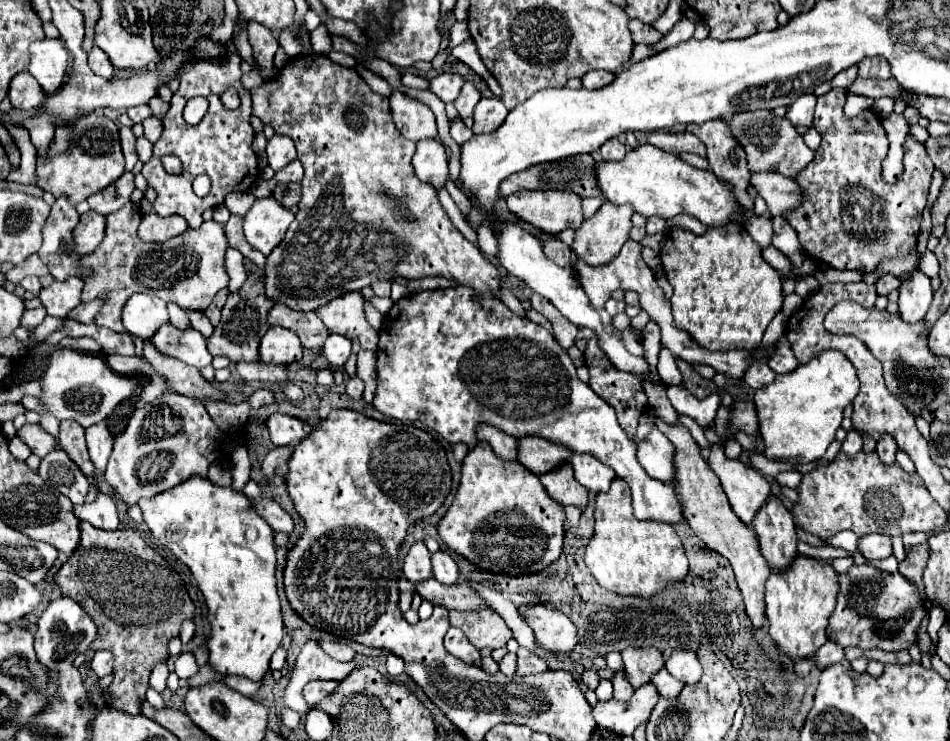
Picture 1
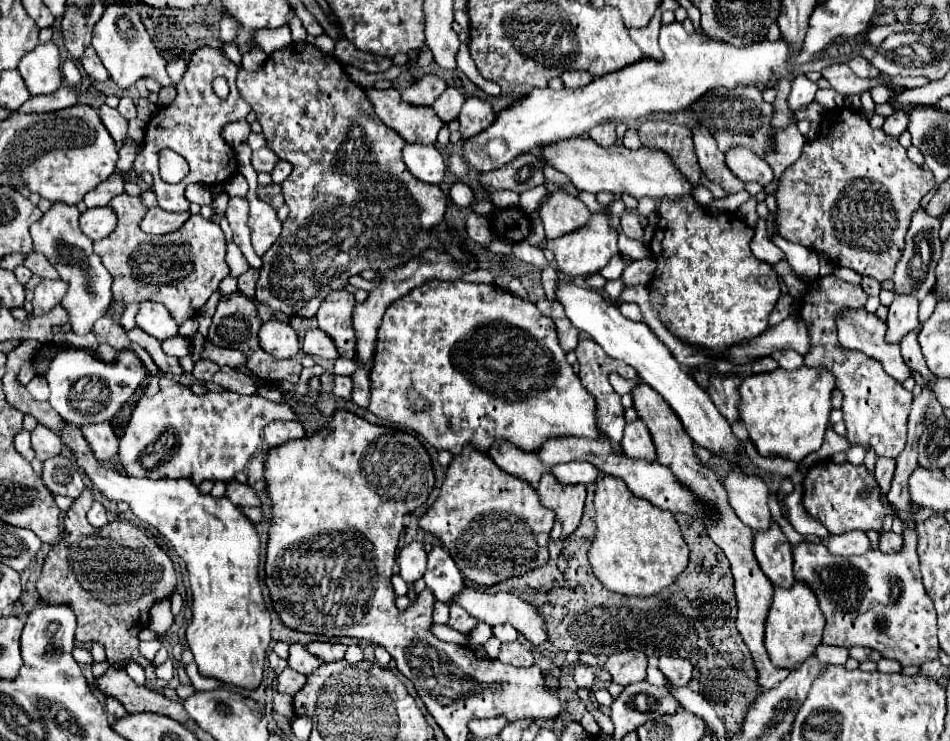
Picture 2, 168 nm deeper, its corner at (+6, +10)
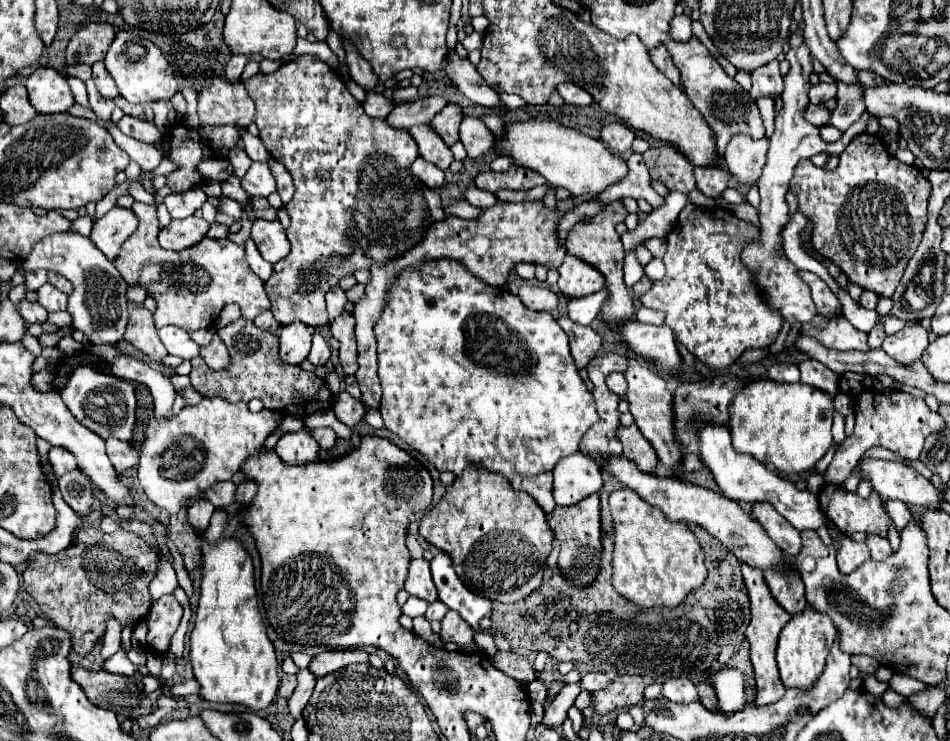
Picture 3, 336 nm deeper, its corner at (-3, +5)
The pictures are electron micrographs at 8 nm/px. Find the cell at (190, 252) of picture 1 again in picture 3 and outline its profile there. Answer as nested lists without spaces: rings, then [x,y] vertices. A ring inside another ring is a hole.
[[[135,201],[133,213],[139,219],[139,227],[123,243],[117,257],[117,269],[129,285],[139,283],[149,289],[149,295],[157,301],[157,329],[165,325],[181,327],[187,333],[207,329],[215,323],[227,303],[237,303],[243,319],[247,321],[253,321],[259,313],[269,309],[263,281],[259,281],[259,277],[247,269],[245,245],[235,245],[229,239],[213,241],[205,237],[199,245],[195,245],[195,249],[185,249],[183,253],[167,251],[155,239],[155,232],[159,228],[157,208]]]

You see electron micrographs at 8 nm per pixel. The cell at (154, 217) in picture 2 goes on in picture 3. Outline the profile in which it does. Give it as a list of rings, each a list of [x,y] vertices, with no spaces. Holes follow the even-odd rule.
[[[187,217],[179,221],[171,221],[161,233],[159,233],[159,245],[163,249],[171,251],[183,251],[193,245],[197,245],[209,231],[209,223],[201,217]]]

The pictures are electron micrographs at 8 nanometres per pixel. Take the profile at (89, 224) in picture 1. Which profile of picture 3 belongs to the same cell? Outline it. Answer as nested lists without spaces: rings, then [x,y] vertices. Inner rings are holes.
[[[113,207],[107,215],[93,223],[91,241],[105,253],[105,257],[113,263],[119,255],[123,241],[133,235],[137,229],[137,217],[131,209]]]

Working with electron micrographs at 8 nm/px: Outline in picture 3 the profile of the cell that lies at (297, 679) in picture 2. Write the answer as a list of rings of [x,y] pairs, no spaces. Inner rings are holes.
[[[283,675],[281,683],[279,683],[279,697],[289,699],[293,689],[295,689],[295,685],[297,685],[297,677],[295,675]]]

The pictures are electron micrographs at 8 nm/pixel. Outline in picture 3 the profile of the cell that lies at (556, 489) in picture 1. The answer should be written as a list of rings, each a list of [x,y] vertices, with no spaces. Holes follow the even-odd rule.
[[[599,495],[587,497],[587,501],[579,501],[579,505],[573,505],[571,509],[557,507],[555,513],[551,513],[551,519],[547,519],[549,527],[555,533],[555,539],[561,543],[561,553],[557,567],[561,575],[567,577],[575,587],[589,587],[595,577],[599,575],[601,565],[601,521],[599,521]]]

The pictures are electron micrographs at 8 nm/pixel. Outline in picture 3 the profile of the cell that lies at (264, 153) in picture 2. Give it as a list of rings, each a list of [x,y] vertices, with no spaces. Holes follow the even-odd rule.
[[[253,163],[245,177],[241,179],[241,187],[247,191],[251,199],[269,197],[275,191],[275,179],[271,177],[267,163]]]

